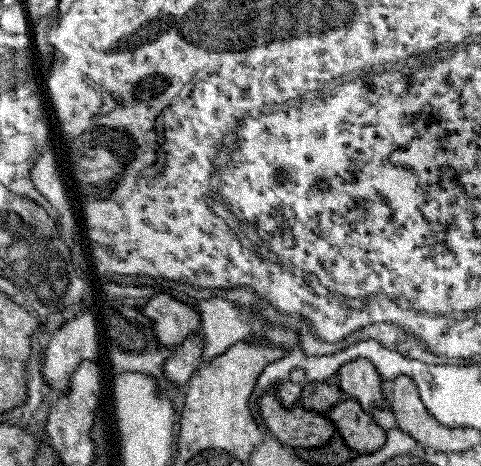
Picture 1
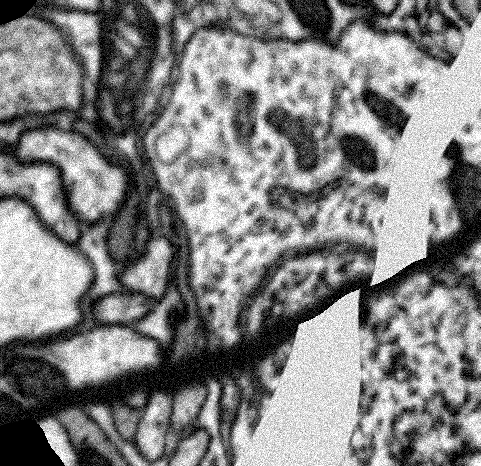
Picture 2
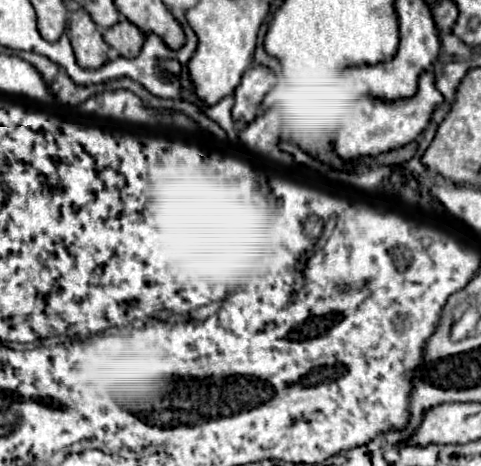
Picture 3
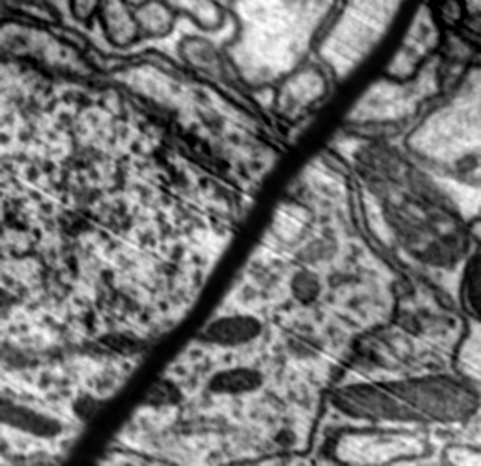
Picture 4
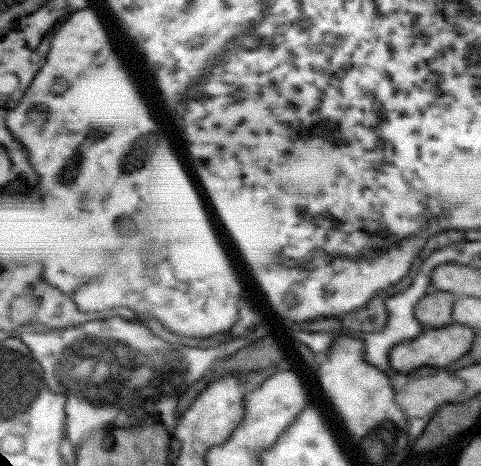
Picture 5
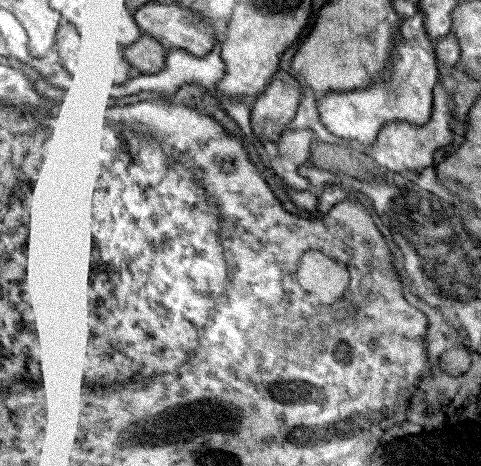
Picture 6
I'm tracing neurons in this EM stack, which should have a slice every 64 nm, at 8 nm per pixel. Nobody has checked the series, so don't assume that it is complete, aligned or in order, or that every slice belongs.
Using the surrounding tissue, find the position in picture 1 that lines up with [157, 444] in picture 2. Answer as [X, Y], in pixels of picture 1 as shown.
[372, 434]

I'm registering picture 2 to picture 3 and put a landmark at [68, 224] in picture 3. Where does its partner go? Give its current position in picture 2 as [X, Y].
[453, 376]

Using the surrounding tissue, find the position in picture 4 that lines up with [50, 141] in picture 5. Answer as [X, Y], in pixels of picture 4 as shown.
[298, 407]

